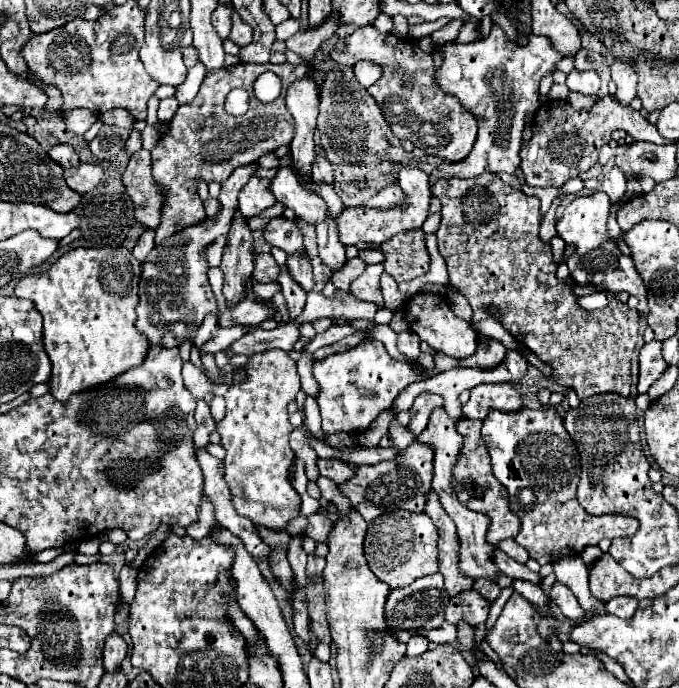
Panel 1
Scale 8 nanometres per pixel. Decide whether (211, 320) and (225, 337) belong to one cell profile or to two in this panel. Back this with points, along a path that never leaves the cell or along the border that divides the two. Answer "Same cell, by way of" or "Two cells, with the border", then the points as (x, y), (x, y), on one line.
Two cells, with the border (200, 349), (209, 340), (213, 339), (213, 336), (215, 336), (215, 334), (219, 331), (220, 327)

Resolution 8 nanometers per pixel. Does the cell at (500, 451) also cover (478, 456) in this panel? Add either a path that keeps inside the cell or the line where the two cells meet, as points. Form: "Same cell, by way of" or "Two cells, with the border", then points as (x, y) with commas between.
Two cells, with the border (483, 421), (481, 436), (491, 457), (493, 474), (505, 486), (509, 497), (509, 508), (521, 520), (521, 528)

